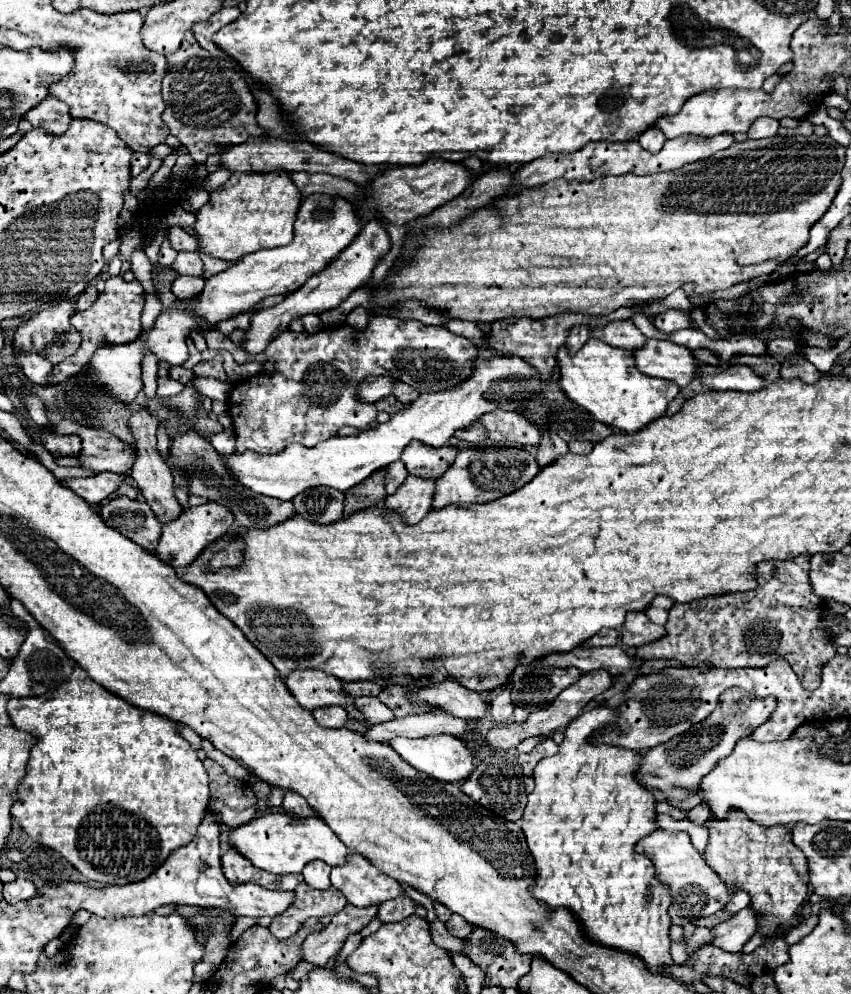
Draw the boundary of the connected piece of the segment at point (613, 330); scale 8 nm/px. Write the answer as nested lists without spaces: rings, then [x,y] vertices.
[[[630,318],[614,320],[604,326],[594,326],[594,328],[590,328],[590,336],[600,338],[602,342],[606,342],[610,346],[620,346],[624,350],[636,350],[646,340]]]

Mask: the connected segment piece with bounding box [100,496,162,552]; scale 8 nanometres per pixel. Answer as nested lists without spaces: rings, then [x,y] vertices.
[[[118,496],[102,506],[100,516],[110,528],[134,540],[144,550],[154,552],[162,524],[146,502],[130,500],[128,496]]]

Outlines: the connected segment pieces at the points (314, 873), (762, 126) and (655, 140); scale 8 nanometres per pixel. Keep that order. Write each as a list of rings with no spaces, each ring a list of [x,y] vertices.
[[[312,860],[306,864],[302,876],[304,876],[304,882],[316,890],[328,890],[332,888],[332,882],[330,882],[330,866],[320,862],[320,860]]]
[[[760,118],[760,120],[756,120],[754,124],[752,124],[752,128],[748,130],[748,136],[752,138],[752,140],[758,140],[758,138],[770,138],[770,136],[774,136],[776,134],[776,130],[780,128],[780,122],[778,120],[774,120],[774,118]]]
[[[652,128],[652,130],[642,132],[642,134],[638,136],[638,142],[640,142],[640,146],[642,146],[644,150],[648,150],[648,152],[658,152],[658,150],[664,146],[666,136],[664,136],[660,130]]]

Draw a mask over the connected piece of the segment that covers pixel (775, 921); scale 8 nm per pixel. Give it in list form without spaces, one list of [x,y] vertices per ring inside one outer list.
[[[728,810],[724,820],[708,820],[710,838],[704,848],[704,860],[712,866],[726,884],[736,884],[738,890],[746,890],[752,898],[752,908],[758,912],[758,932],[764,936],[776,936],[780,926],[796,926],[802,922],[800,906],[810,894],[808,866],[804,854],[794,846],[790,830],[786,826],[762,826],[742,810]]]

